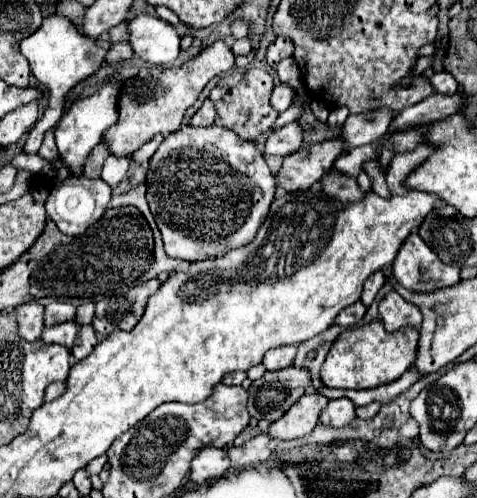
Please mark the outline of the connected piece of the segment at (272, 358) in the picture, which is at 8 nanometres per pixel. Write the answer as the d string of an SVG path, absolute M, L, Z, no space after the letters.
M281 346L281 348L269 350L263 358L263 364L267 370L281 370L293 364L295 354L297 354L297 346Z

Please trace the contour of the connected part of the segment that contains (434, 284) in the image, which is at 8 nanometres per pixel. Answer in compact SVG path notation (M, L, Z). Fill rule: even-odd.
M411 232L399 248L393 274L401 286L415 292L431 292L461 280L459 266L443 264L417 232Z

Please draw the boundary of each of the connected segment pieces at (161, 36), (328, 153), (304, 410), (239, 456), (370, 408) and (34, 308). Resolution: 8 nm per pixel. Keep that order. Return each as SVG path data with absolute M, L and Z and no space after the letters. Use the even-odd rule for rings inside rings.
M137 16L129 22L129 44L135 54L151 64L171 64L179 54L179 34L155 16Z
M329 140L321 144L305 144L283 160L277 172L277 186L285 192L307 190L327 174L335 158L343 152L341 140Z
M319 392L301 396L297 404L293 404L293 408L289 408L279 420L271 422L267 434L277 440L293 440L307 436L319 424L319 414L327 406L327 402L329 400Z
M259 434L239 448L237 446L229 448L231 464L241 466L241 468L257 466L257 464L265 462L269 456L271 456L271 450L269 450L269 436L267 434Z
M372 402L371 404L368 404L366 406L357 406L356 407L357 417L364 420L372 418L380 410L380 407L381 404L379 404L378 402Z
M27 302L27 304L21 304L15 308L21 338L33 342L41 336L43 328L45 328L43 312L45 312L45 306L41 306L39 302Z

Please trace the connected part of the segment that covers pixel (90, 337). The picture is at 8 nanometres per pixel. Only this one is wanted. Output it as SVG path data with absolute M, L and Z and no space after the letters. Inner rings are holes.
M83 326L77 340L75 340L75 346L71 348L71 354L73 358L79 362L83 360L93 348L97 346L97 338L95 338L95 332L93 332L93 326Z

